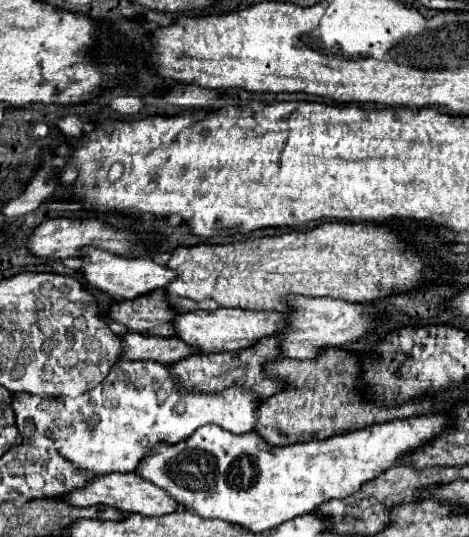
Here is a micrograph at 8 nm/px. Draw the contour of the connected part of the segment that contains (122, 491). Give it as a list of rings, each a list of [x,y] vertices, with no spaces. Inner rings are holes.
[[[105,474],[105,476],[99,476],[89,486],[85,486],[85,490],[81,490],[81,494],[69,494],[67,502],[75,504],[75,506],[105,504],[105,506],[119,508],[123,512],[137,512],[143,516],[165,516],[165,514],[177,512],[181,508],[181,504],[175,502],[169,492],[165,492],[157,484],[141,478],[139,474],[109,474],[109,476]]]

